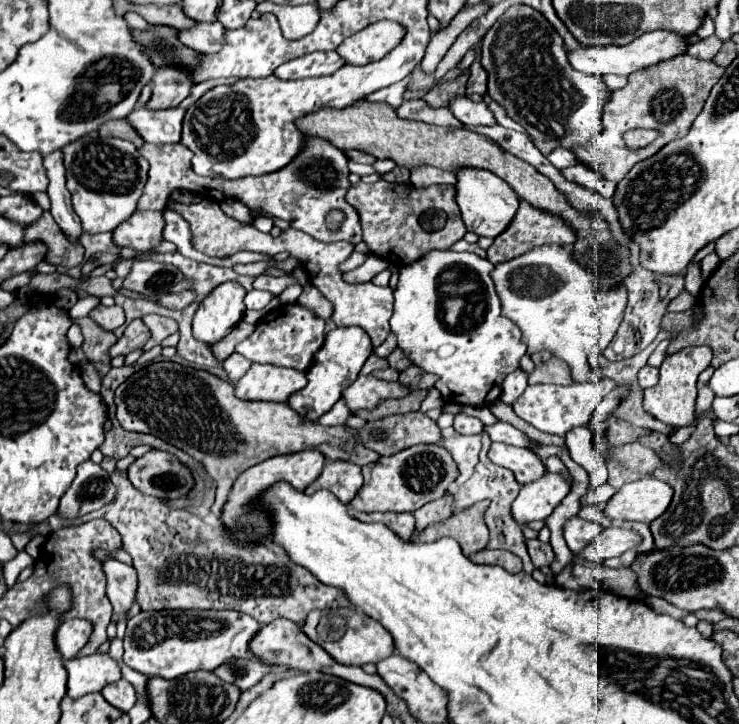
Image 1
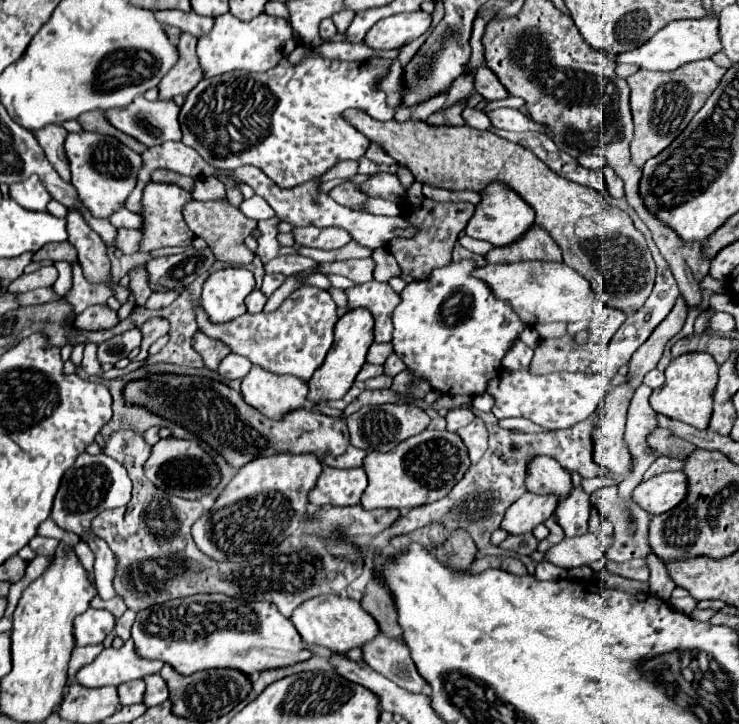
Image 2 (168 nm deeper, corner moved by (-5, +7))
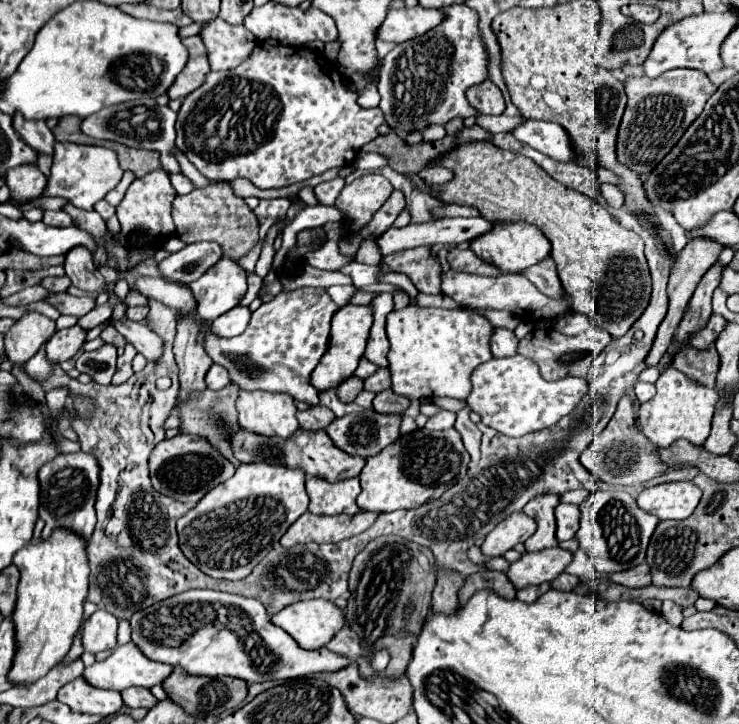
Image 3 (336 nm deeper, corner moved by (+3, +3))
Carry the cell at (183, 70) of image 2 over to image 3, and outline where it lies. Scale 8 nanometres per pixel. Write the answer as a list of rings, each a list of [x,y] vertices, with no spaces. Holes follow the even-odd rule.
[[[200,35],[188,37],[188,39],[182,39],[182,43],[188,47],[190,59],[188,59],[184,71],[180,73],[180,77],[176,77],[172,89],[168,91],[170,99],[184,99],[192,91],[196,91],[204,83],[204,77],[210,73],[208,51],[204,49],[202,37]]]

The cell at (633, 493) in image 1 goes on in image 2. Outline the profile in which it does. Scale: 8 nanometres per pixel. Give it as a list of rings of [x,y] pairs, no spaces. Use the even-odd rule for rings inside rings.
[[[682,471],[660,473],[648,481],[642,481],[634,491],[632,499],[650,515],[660,515],[676,507],[686,495],[686,475]]]

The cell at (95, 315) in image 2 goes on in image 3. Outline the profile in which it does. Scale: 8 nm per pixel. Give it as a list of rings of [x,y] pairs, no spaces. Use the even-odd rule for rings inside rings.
[[[78,325],[56,331],[50,341],[46,343],[46,357],[52,363],[62,363],[66,359],[72,359],[76,351],[82,347],[86,339],[86,331],[82,331]]]

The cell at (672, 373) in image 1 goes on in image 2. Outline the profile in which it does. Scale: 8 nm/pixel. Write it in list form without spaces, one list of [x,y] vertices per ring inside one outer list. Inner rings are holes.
[[[686,353],[670,361],[666,367],[666,383],[650,395],[650,405],[656,413],[662,413],[670,419],[684,421],[696,429],[706,429],[712,415],[712,391],[718,379],[718,365],[708,357],[708,353]]]

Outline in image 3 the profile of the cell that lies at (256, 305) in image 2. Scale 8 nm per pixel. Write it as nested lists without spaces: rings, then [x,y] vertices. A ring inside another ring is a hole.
[[[238,305],[228,313],[216,317],[216,321],[210,321],[210,331],[218,337],[236,337],[246,329],[248,321],[250,321],[250,309]]]

